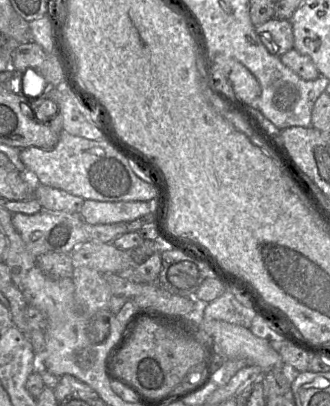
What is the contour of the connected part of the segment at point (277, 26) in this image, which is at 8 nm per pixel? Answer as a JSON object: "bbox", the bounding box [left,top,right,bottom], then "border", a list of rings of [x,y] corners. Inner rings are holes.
{"bbox":[255,17,293,57],"border":[[[272,17],[255,26],[255,32],[270,54],[280,57],[293,48],[293,30],[290,20]]]}

